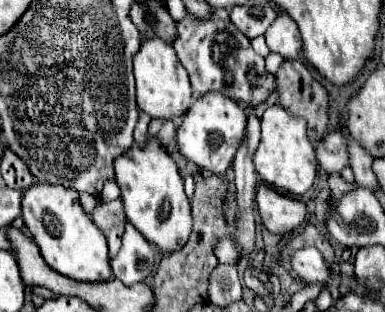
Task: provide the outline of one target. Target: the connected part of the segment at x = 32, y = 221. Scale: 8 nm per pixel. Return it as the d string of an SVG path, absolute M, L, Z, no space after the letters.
M37 182L23 192L21 218L29 228L33 240L41 248L43 260L59 274L81 280L81 282L101 282L111 278L111 266L107 256L107 240L103 232L95 226L91 216L83 210L79 202L79 192L65 188L61 184Z

